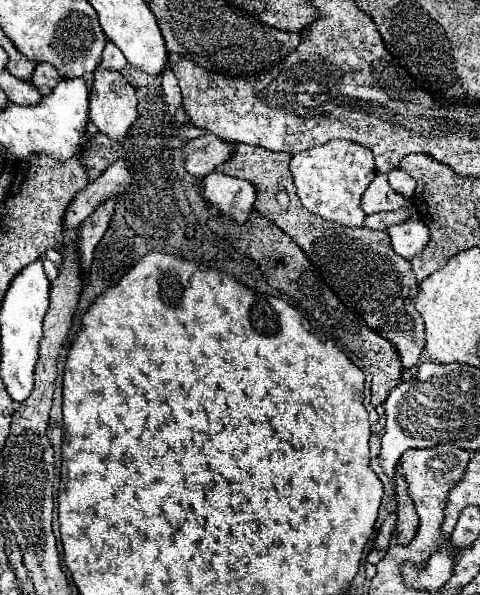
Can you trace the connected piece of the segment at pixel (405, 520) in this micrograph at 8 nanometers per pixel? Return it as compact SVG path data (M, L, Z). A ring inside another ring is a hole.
M394 475L394 481L396 481L396 501L398 501L398 525L396 525L396 539L400 545L408 545L416 531L418 531L418 515L416 515L416 509L414 509L414 503L410 501L408 497L408 491L406 491L406 479L402 475Z

